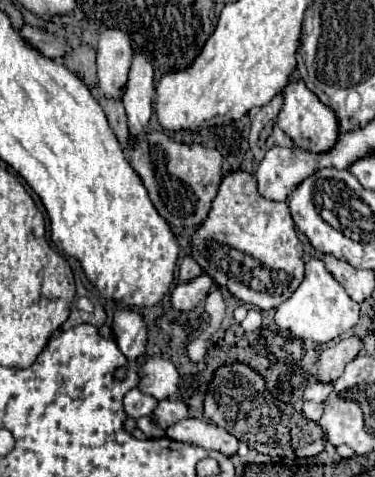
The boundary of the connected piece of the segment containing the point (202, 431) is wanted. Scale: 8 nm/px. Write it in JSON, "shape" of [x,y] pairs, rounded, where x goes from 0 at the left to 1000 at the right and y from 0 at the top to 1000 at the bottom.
{"shape":[[[493,876],[456,893],[445,901],[445,914],[456,922],[477,922],[509,935],[536,935],[547,943],[579,943],[600,956],[621,956],[637,939],[637,922],[616,914],[605,901],[584,897],[579,889],[525,881],[525,876]]]}

